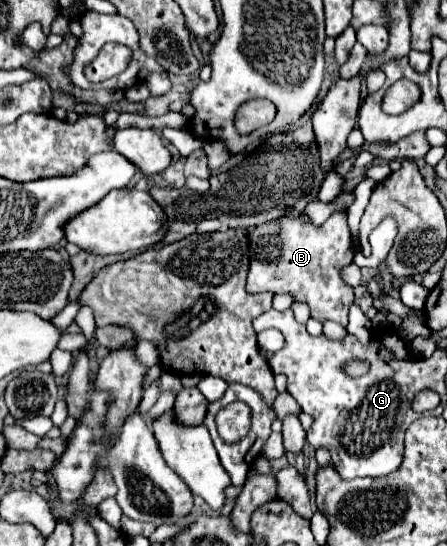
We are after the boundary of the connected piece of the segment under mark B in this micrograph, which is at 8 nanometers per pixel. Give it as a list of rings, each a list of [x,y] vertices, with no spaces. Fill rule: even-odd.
[[[335,212],[323,226],[311,226],[305,214],[287,214],[251,228],[247,238],[251,242],[251,266],[245,284],[249,294],[291,294],[295,302],[305,302],[309,306],[313,320],[321,324],[331,320],[347,326],[347,314],[355,292],[343,282],[341,270],[353,262],[355,246],[345,212]]]

